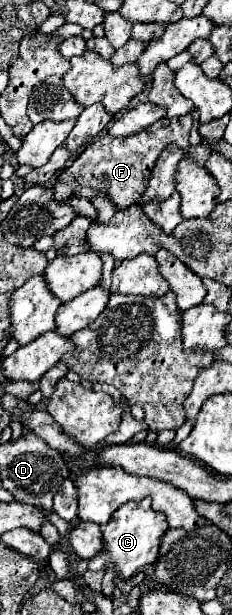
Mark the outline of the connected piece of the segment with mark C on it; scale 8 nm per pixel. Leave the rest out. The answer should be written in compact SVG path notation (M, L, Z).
M146 497L140 503L130 501L128 505L122 505L112 515L112 519L102 527L102 531L104 531L104 551L108 553L108 559L114 561L116 569L122 571L124 579L130 579L142 567L152 565L158 559L160 539L168 531L168 523L166 523L166 515L154 511L150 507L150 497Z

